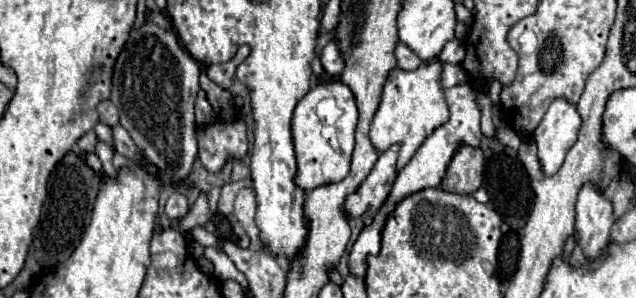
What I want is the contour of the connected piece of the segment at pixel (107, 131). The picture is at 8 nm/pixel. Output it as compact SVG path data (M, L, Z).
M98 122L96 128L94 128L94 132L96 132L96 136L98 136L104 144L108 144L110 148L114 148L114 142L112 142L112 128L110 128L110 126Z

